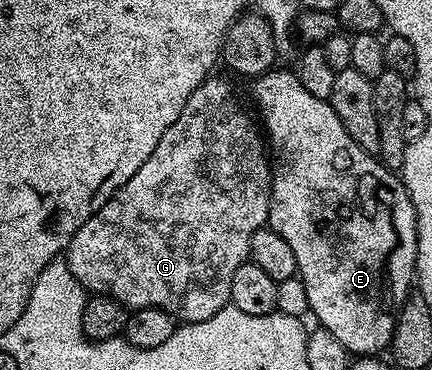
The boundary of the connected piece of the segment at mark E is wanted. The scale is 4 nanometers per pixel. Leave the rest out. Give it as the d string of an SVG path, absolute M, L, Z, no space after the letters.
M273 67L251 82L252 97L256 100L257 107L260 108L258 117L262 122L263 132L266 134L266 145L270 150L272 167L272 190L268 200L267 228L278 231L278 235L282 235L282 239L286 239L286 243L290 243L290 248L294 250L294 259L298 259L296 271L300 282L306 287L306 299L311 316L313 318L316 316L320 320L317 321L319 328L330 331L330 335L334 335L334 339L338 339L338 343L342 343L342 347L346 347L349 354L383 354L383 349L385 352L392 344L392 332L396 326L396 318L391 312L388 314L379 305L379 301L397 300L396 302L399 302L409 296L408 284L413 284L416 272L416 208L410 195L404 189L403 180L393 170L386 168L383 161L366 152L362 147L358 147L358 143L350 139L346 127L342 127L342 119L338 119L334 111L331 100L323 101L315 95L310 95L310 91L306 91L306 87L298 83L296 74L291 68L280 68Z

